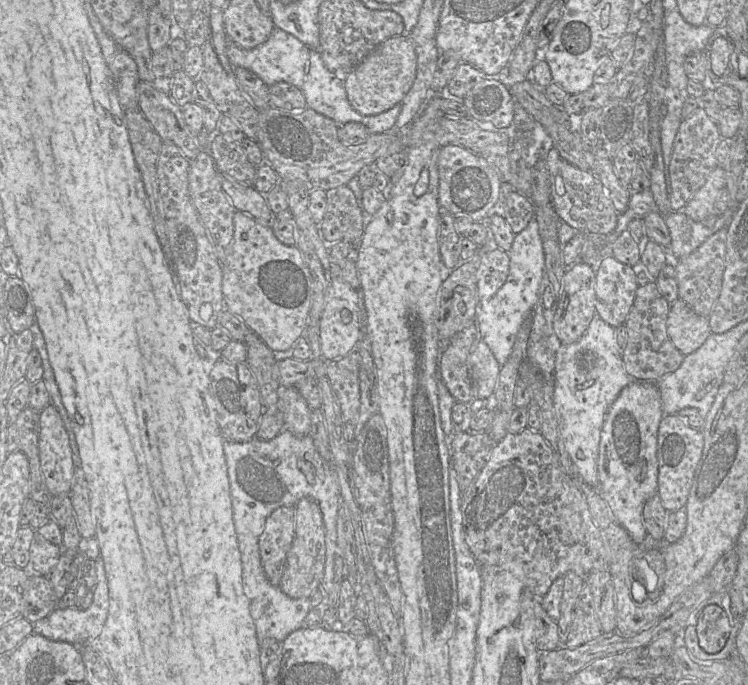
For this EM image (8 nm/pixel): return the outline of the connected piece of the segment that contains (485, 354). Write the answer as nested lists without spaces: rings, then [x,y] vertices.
[[[479,340],[468,357],[468,367],[474,384],[476,398],[492,399],[501,365],[488,345]]]

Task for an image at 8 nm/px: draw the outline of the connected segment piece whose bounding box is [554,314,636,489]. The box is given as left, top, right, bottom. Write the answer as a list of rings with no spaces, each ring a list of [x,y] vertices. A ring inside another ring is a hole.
[[[597,314],[578,341],[555,345],[554,407],[559,432],[575,473],[594,489],[599,486],[599,444],[606,414],[622,389],[633,381],[625,370],[615,328]]]

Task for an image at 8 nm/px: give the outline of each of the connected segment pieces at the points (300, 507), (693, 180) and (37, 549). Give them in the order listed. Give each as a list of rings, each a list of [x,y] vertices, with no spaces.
[[[304,497],[295,504],[295,538],[287,554],[286,568],[281,578],[280,589],[293,599],[310,598],[319,588],[324,576],[326,560],[325,528],[317,502]]]
[[[698,108],[682,120],[674,139],[673,153],[669,166],[672,192],[669,196],[671,211],[681,211],[689,199],[705,184],[708,176],[718,166],[717,148],[722,140],[718,124]]]
[[[35,533],[30,546],[30,561],[24,569],[30,575],[49,576],[58,564],[63,549]]]

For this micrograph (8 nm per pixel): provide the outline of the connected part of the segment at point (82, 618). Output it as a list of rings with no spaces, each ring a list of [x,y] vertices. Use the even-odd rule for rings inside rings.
[[[101,556],[95,560],[97,584],[93,590],[93,602],[86,610],[57,607],[46,618],[34,623],[33,633],[45,638],[67,642],[78,647],[96,638],[102,632],[109,612],[109,589],[104,561]]]

